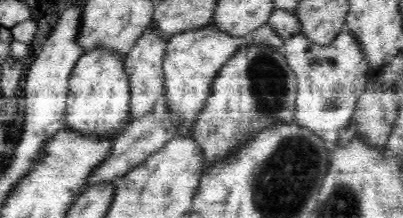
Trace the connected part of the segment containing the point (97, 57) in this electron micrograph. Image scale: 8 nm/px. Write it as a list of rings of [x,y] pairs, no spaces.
[[[104,48],[88,49],[73,66],[69,78],[65,124],[80,133],[112,135],[128,124],[131,97],[128,73],[124,70],[124,54]]]

